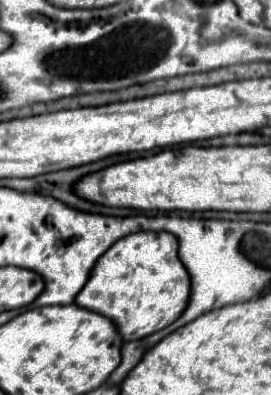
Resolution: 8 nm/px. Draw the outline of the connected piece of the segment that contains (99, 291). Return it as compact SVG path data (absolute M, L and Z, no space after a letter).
M134 232L98 258L76 304L110 318L124 340L140 340L172 324L184 312L188 296L190 276L178 258L178 238L168 232Z

